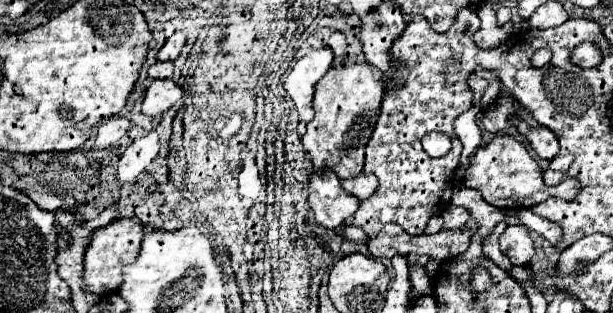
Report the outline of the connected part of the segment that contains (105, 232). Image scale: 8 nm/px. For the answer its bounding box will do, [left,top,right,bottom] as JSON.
[83,218,143,296]

